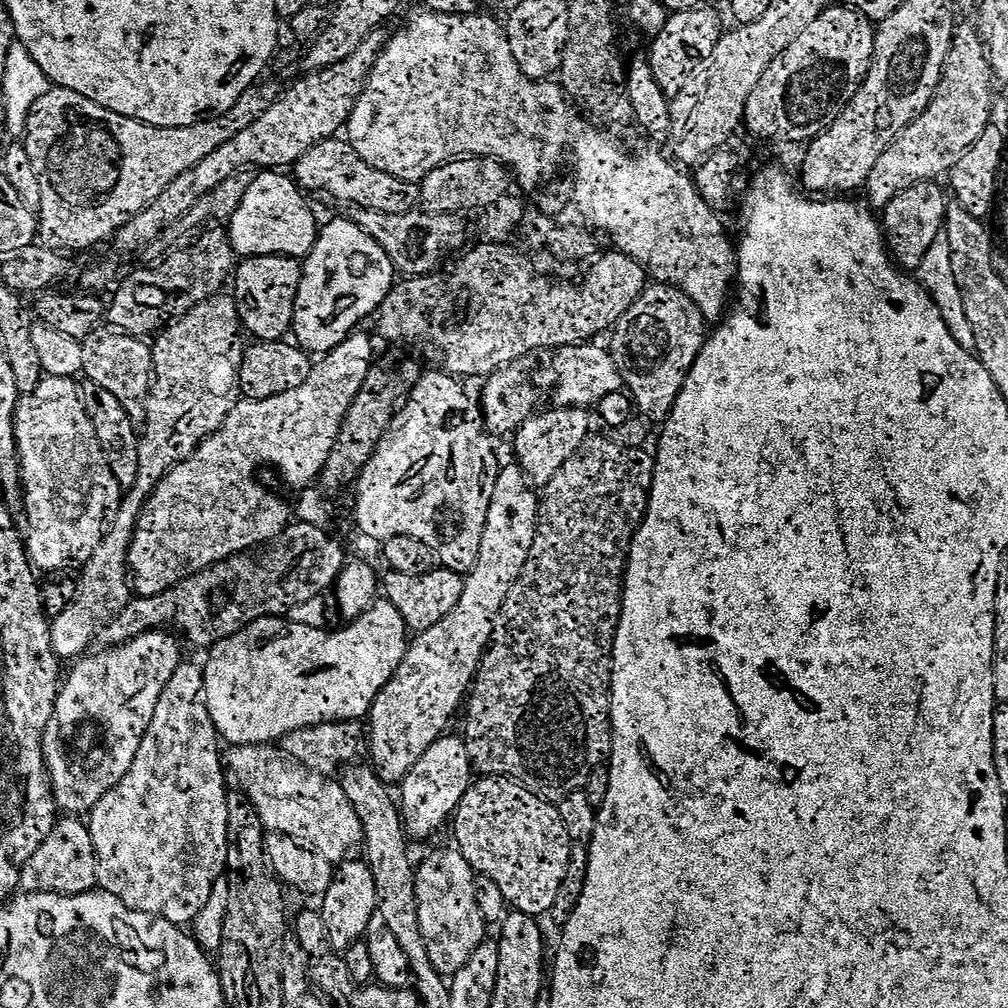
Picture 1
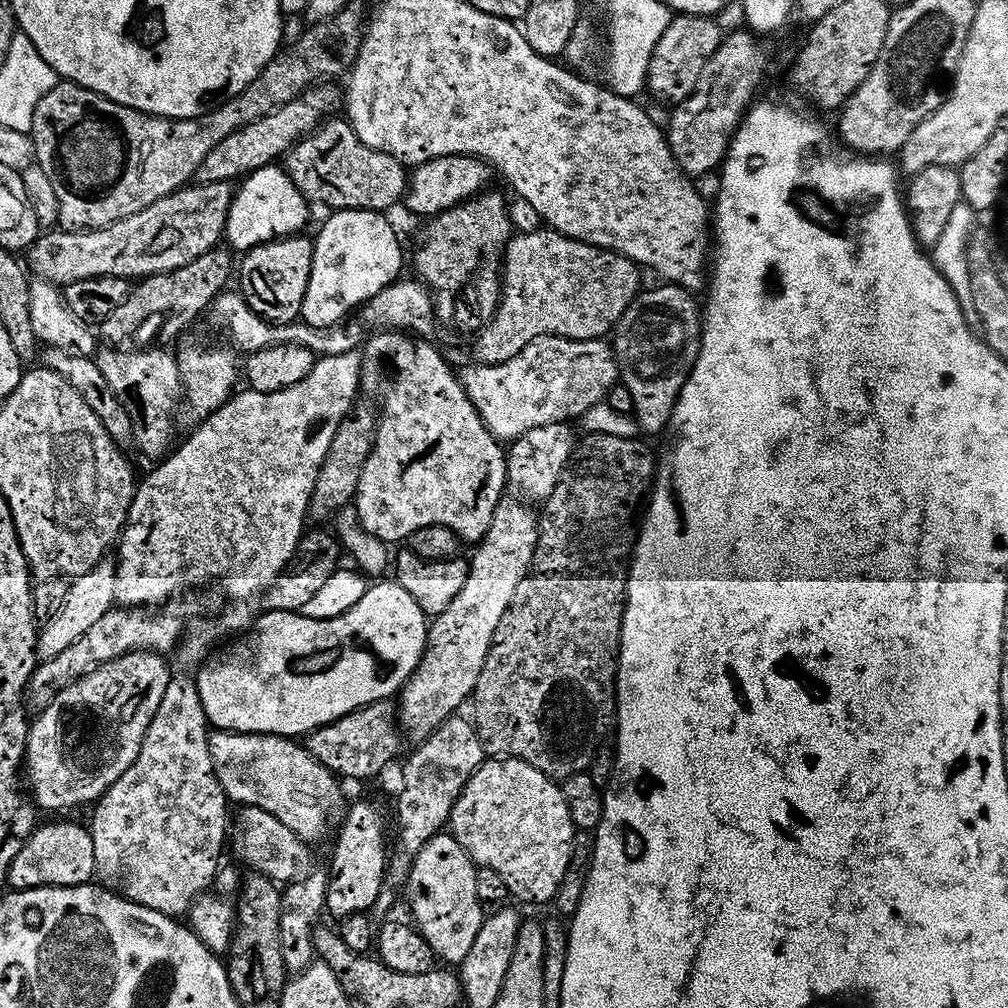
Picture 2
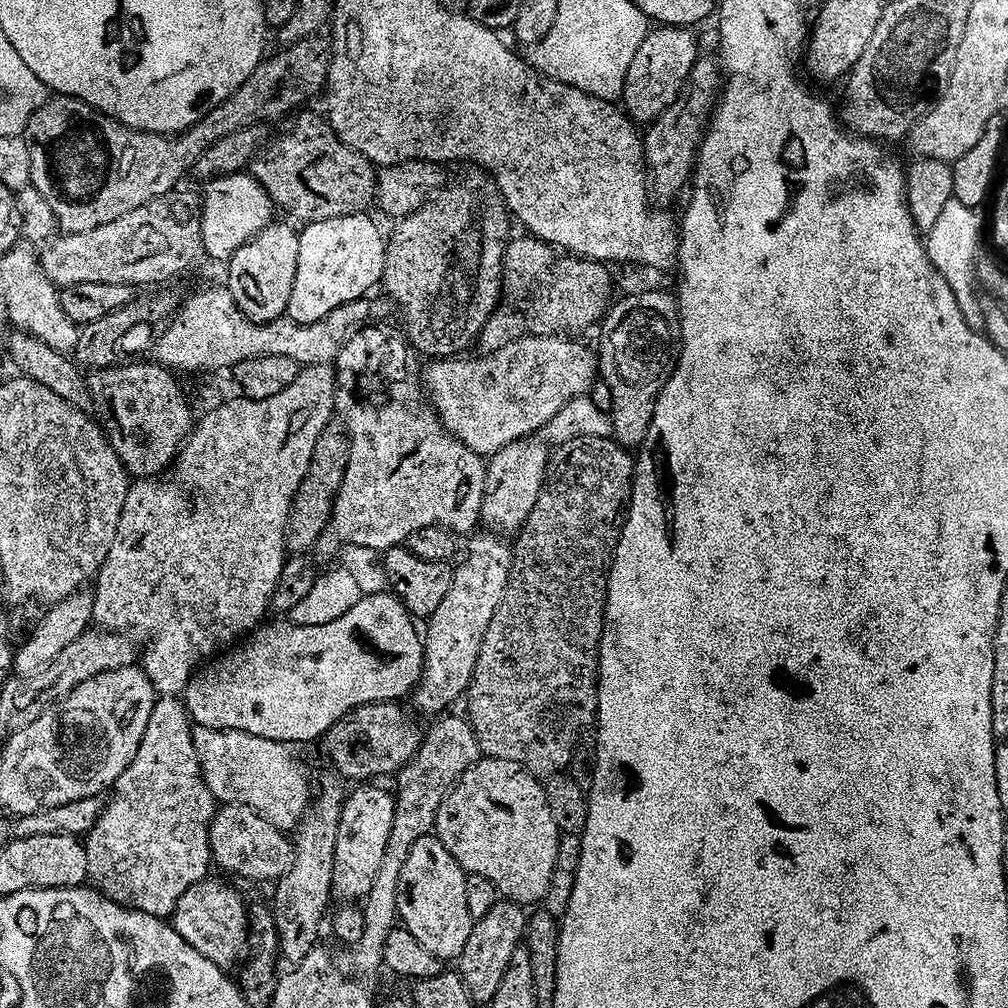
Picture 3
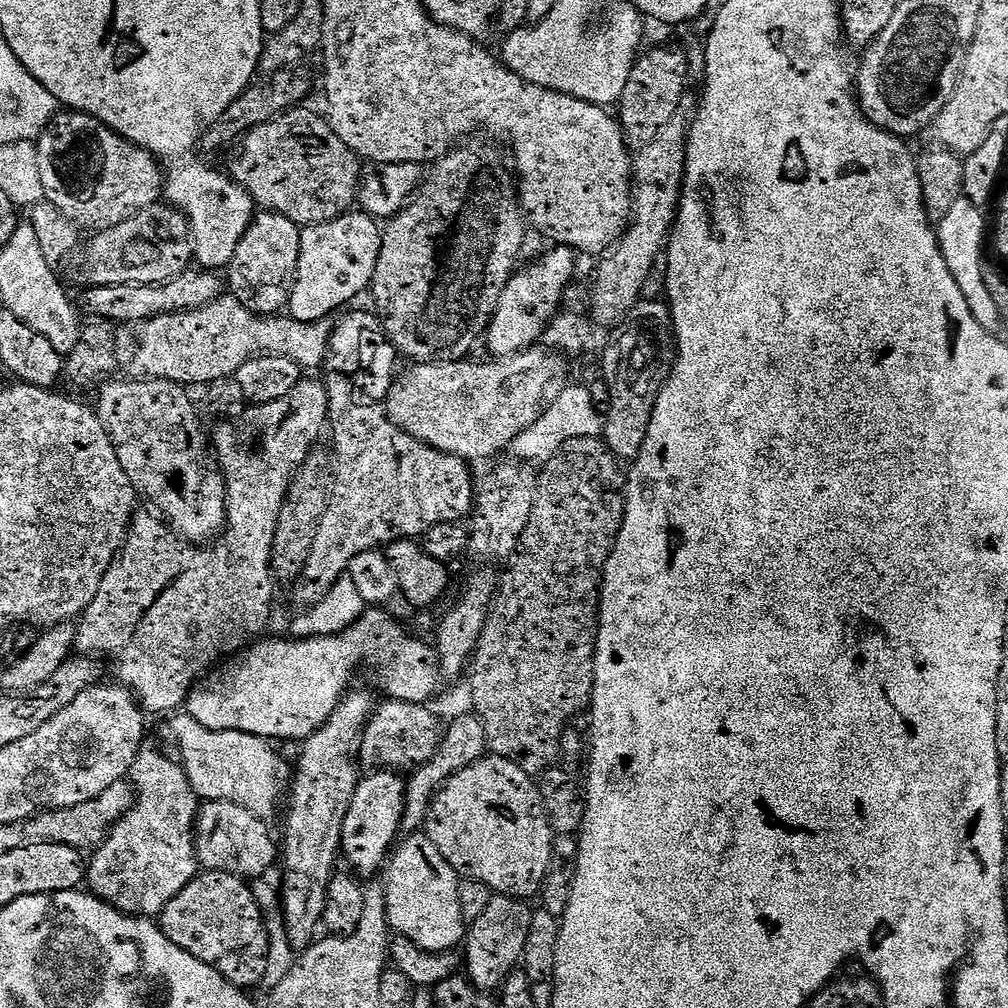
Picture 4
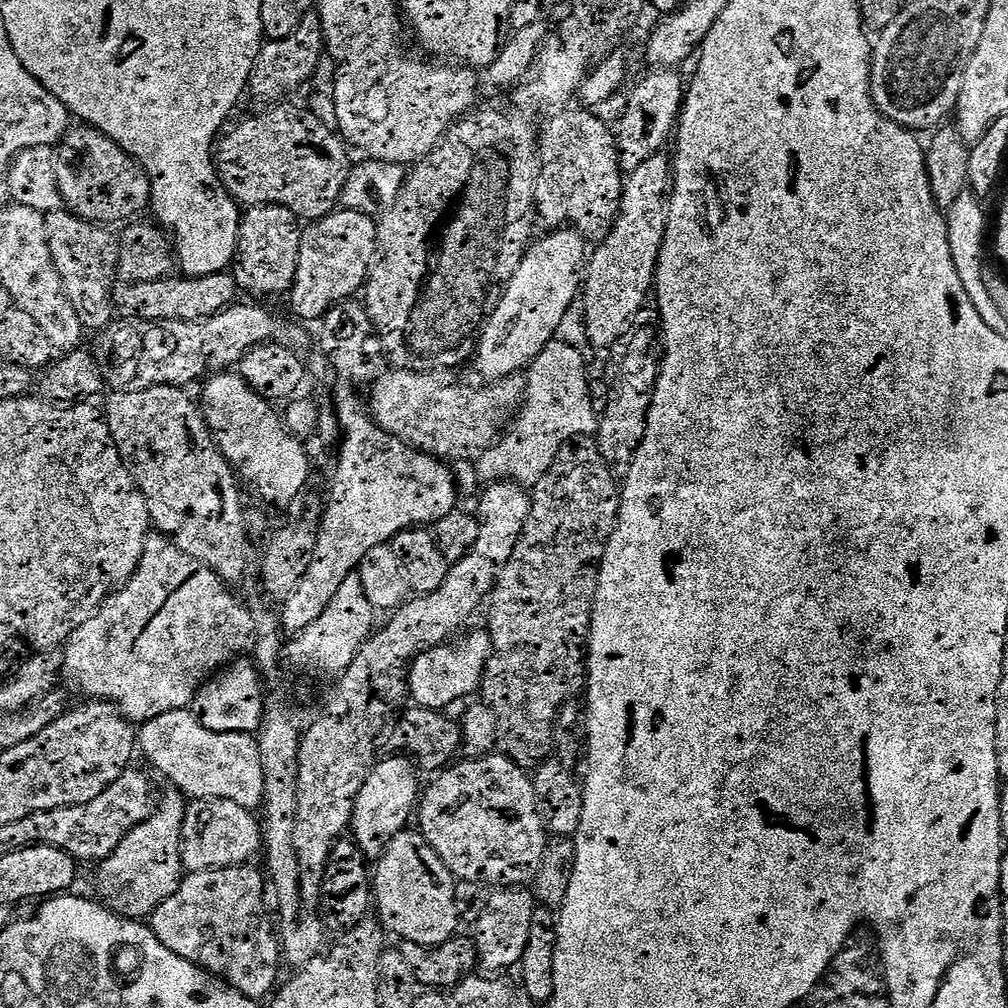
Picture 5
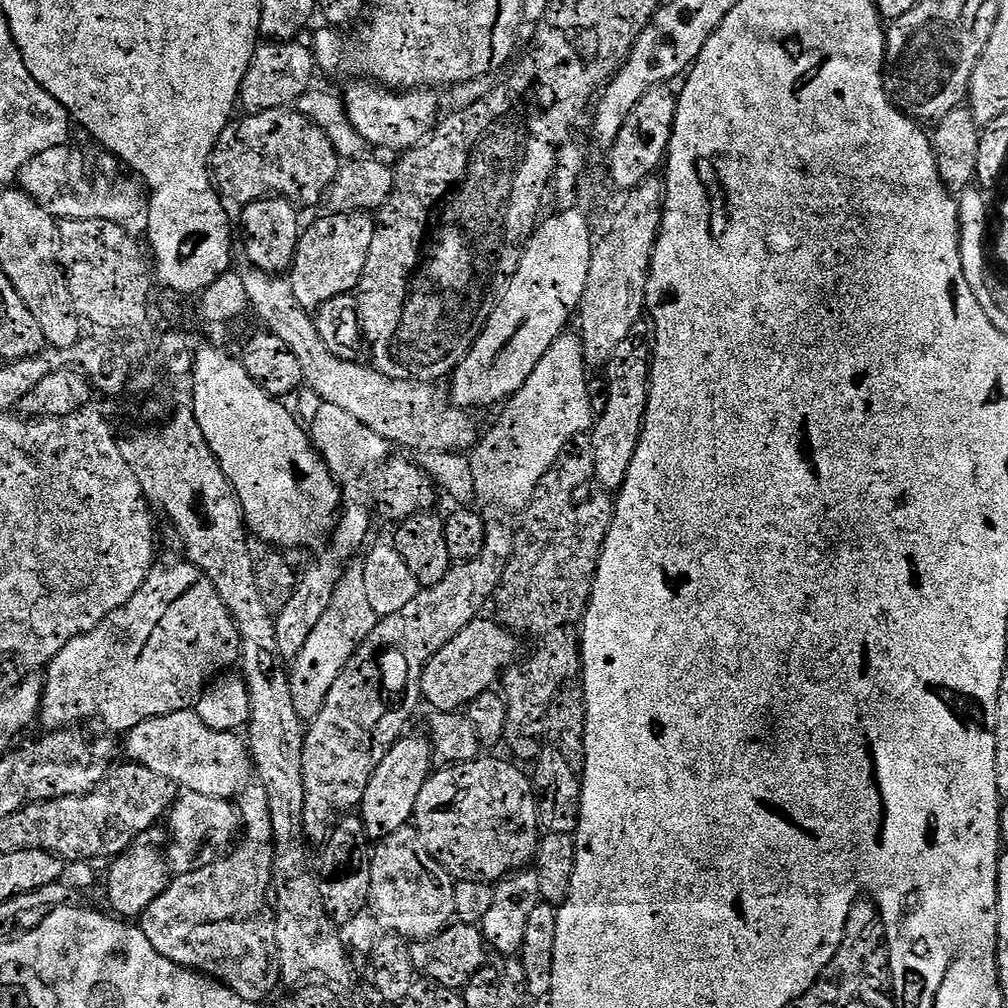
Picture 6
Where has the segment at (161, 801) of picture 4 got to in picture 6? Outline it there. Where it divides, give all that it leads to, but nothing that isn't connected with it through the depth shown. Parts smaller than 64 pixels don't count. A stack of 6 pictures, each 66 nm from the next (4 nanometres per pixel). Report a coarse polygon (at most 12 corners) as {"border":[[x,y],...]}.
{"border":[[157,826],[111,861],[108,900],[138,918],[170,883]]}

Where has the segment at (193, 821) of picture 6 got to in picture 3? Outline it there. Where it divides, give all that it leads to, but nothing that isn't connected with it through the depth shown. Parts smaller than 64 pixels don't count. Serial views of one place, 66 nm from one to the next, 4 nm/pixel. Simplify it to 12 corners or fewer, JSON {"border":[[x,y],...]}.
{"border":[[249,808],[212,820],[215,867],[278,882],[293,841]]}

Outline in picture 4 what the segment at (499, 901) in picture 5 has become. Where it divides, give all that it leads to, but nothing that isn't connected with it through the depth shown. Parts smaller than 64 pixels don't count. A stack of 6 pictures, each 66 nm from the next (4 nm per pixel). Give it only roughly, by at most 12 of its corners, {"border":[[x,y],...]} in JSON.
{"border":[[493,895],[462,948],[475,988],[495,993],[524,959],[533,909]]}

